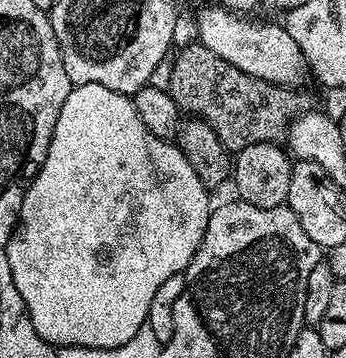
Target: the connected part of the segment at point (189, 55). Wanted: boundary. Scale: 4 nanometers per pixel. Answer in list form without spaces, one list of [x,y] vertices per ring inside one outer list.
[[[198,41],[180,49],[171,67],[171,80],[165,87],[180,112],[206,121],[228,153],[237,153],[249,145],[282,140],[291,122],[308,106],[302,90],[249,77],[249,73],[241,73],[241,69],[229,65],[229,61],[221,61],[213,49],[205,49]]]

